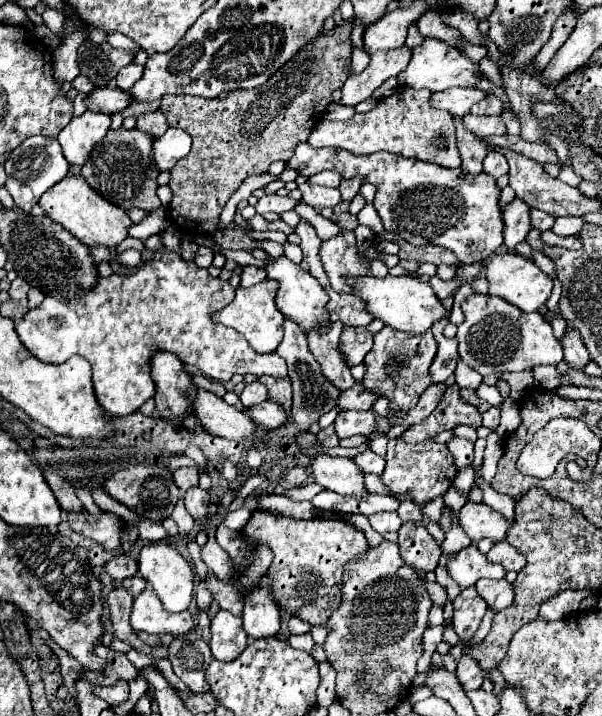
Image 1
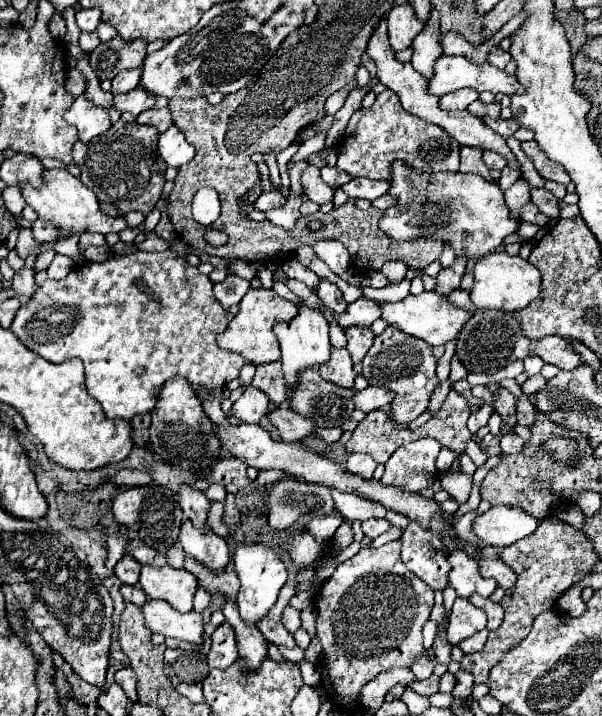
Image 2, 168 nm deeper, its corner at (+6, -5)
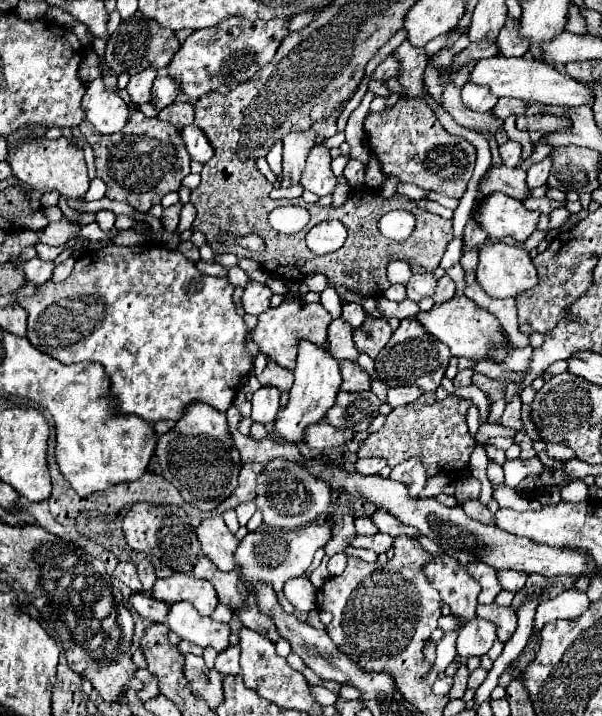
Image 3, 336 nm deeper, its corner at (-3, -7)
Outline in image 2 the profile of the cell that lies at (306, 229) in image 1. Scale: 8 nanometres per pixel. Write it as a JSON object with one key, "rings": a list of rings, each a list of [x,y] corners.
{"rings":[[[290,189],[286,203],[282,207],[270,207],[266,211],[266,217],[284,229],[292,229],[296,223],[296,217],[300,217],[300,205],[302,205],[300,195]]]}

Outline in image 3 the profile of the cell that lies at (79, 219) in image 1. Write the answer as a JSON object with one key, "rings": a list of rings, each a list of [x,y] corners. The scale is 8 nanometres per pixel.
{"rings":[[[35,137],[25,141],[21,147],[11,149],[9,147],[9,165],[13,175],[27,183],[31,189],[39,191],[39,193],[51,193],[57,191],[61,199],[69,201],[77,201],[77,203],[85,203],[83,195],[89,189],[89,177],[87,177],[87,165],[83,161],[83,151],[77,149],[75,145],[71,145],[67,139],[59,137],[55,141],[45,139],[45,137]]]}

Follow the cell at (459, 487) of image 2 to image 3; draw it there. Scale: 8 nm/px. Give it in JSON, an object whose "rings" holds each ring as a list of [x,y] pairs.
{"rings":[[[469,499],[465,505],[463,505],[465,513],[475,519],[475,521],[481,521],[481,523],[491,523],[493,521],[493,513],[479,501],[479,499]]]}

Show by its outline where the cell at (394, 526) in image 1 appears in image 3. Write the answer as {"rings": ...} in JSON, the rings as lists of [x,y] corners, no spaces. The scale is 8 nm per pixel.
{"rings":[[[375,533],[371,537],[357,537],[353,543],[353,547],[363,547],[363,549],[371,549],[375,553],[385,553],[391,545],[393,545],[393,537],[385,535],[385,533]]]}

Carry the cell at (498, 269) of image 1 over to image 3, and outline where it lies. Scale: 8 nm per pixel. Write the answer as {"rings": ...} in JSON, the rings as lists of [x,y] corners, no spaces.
{"rings":[[[487,243],[479,251],[479,267],[477,267],[477,281],[489,297],[507,299],[517,297],[533,287],[537,287],[539,277],[533,267],[529,253],[519,245],[505,245],[505,243]]]}

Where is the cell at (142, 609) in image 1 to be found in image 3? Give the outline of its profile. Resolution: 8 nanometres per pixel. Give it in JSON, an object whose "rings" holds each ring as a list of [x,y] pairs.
{"rings":[[[185,601],[173,603],[169,607],[167,627],[181,639],[199,647],[213,647],[217,651],[229,647],[229,625],[217,623],[211,617],[201,617],[195,607]]]}

